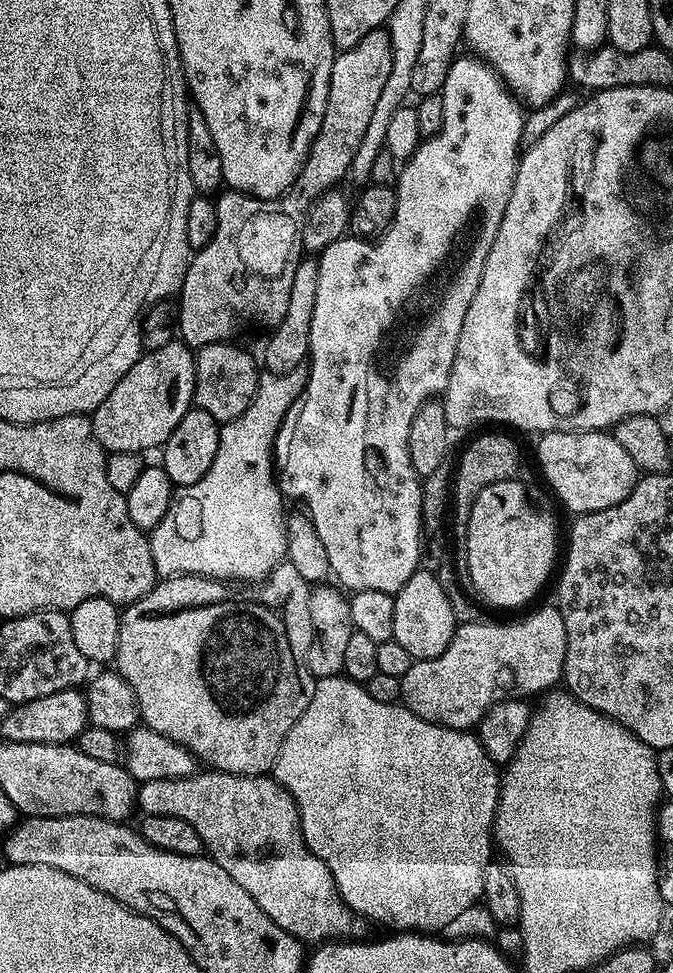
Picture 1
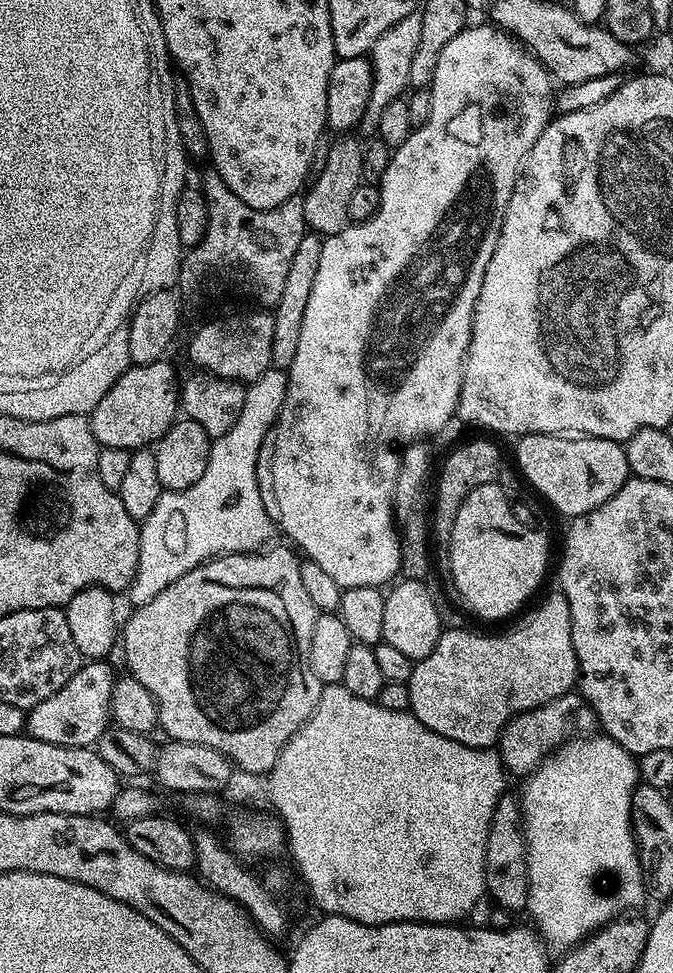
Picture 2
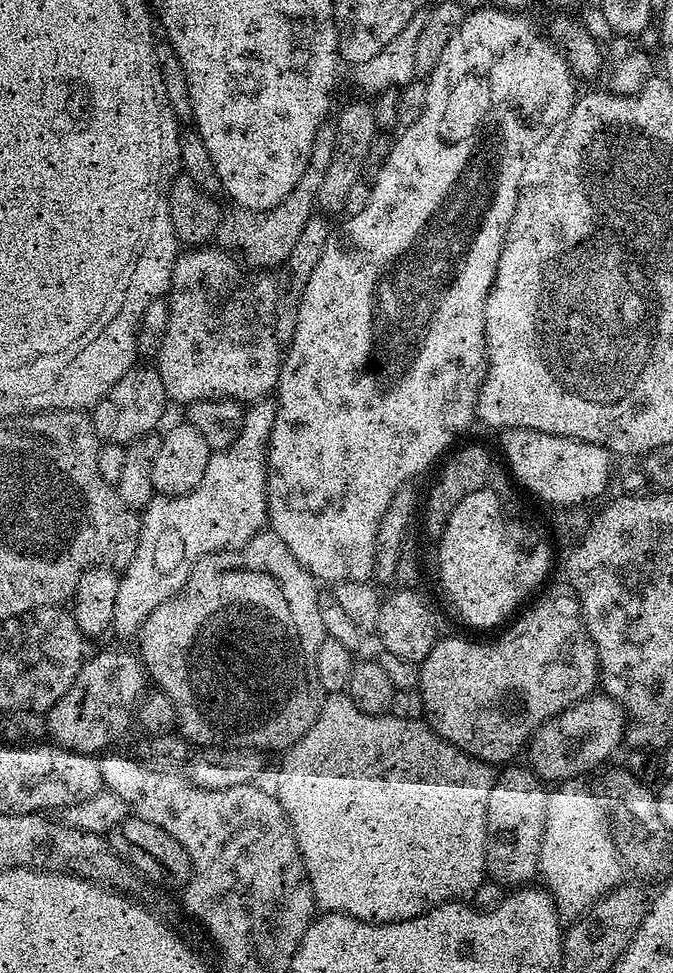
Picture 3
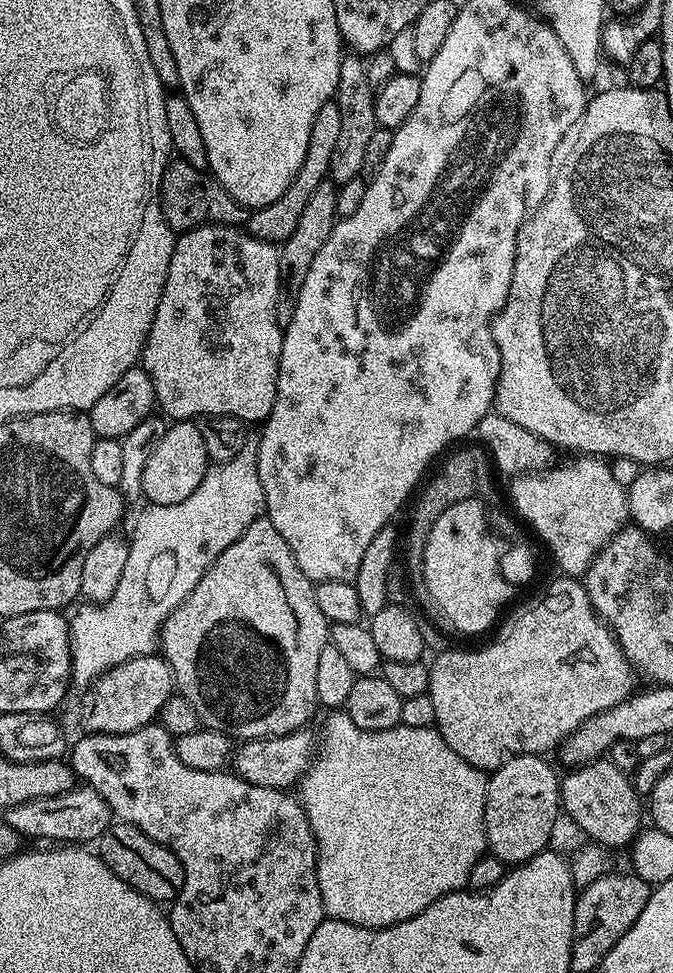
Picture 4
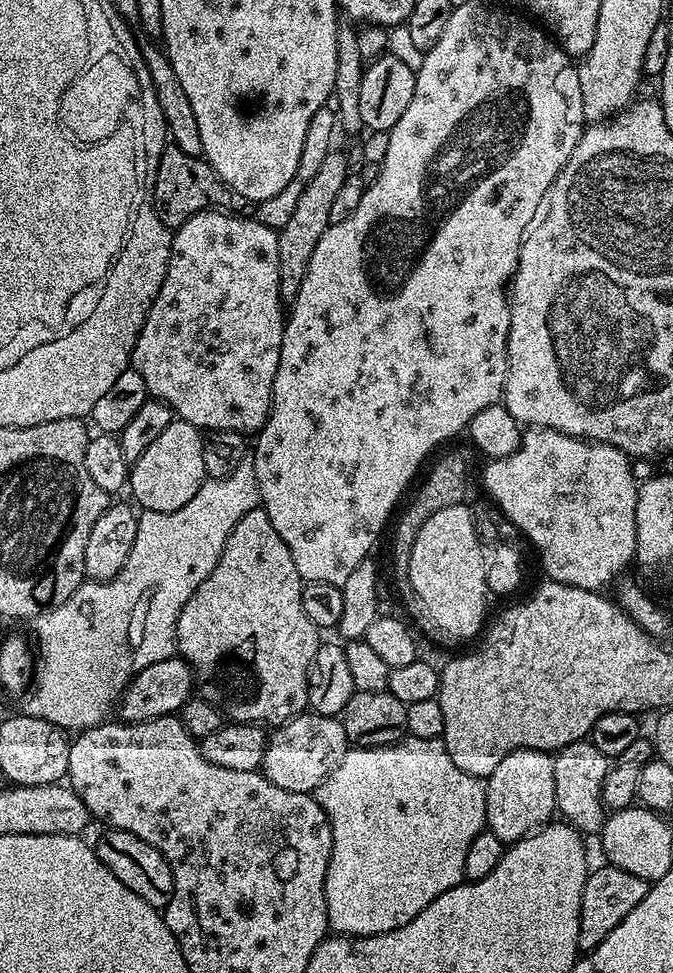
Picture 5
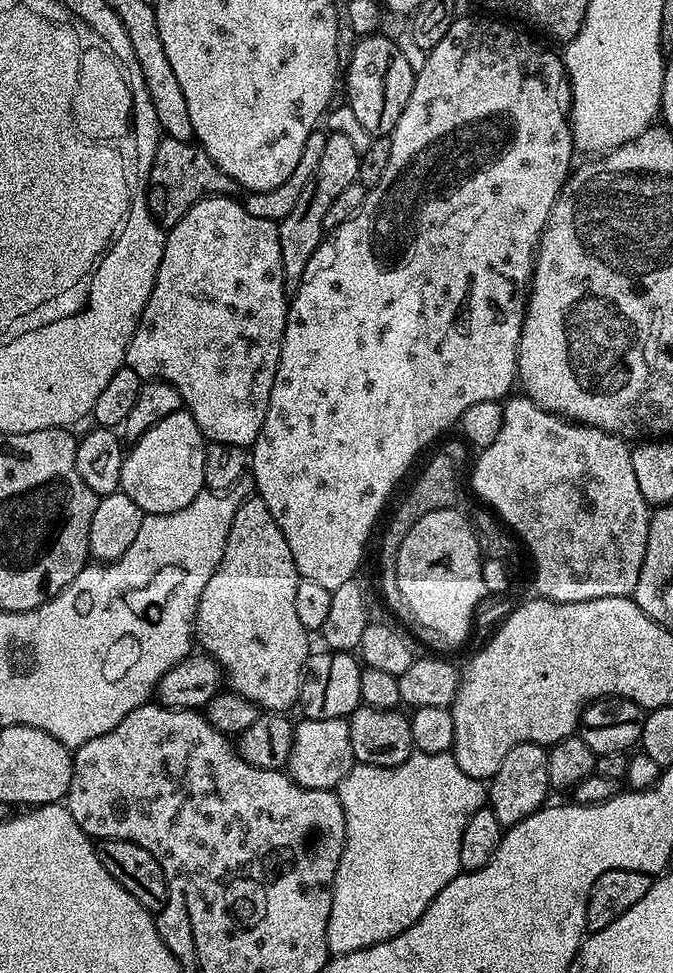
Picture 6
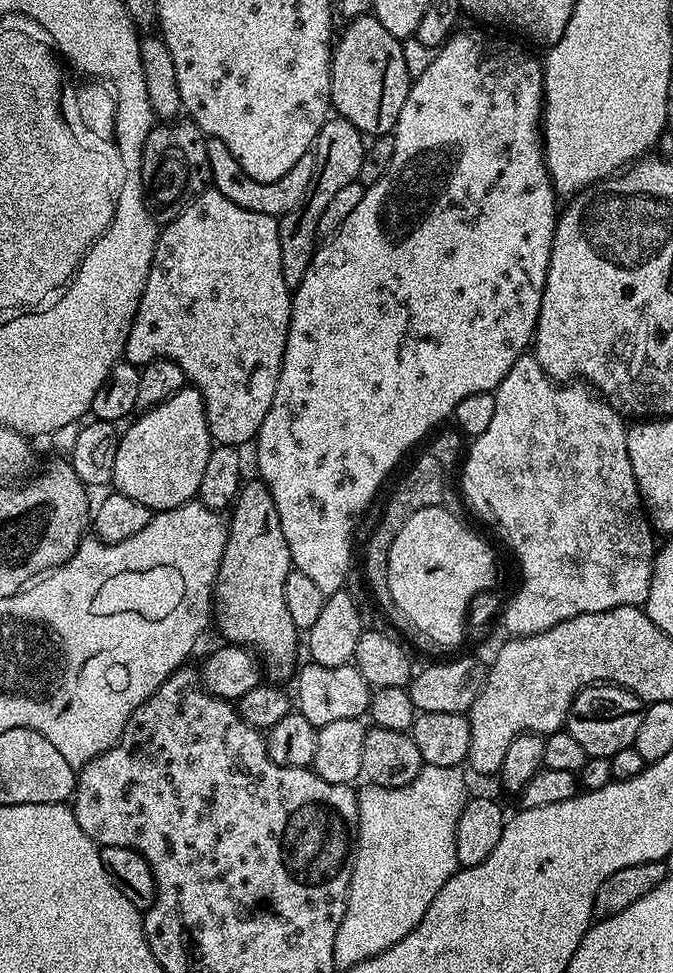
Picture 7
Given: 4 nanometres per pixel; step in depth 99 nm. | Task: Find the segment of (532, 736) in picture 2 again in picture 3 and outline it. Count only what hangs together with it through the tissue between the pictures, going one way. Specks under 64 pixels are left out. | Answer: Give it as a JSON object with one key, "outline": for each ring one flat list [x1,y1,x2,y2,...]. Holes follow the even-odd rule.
{"outline":[[593,694,579,700,565,712,547,720,532,737,526,748,527,763,533,772,545,782,572,782,575,776,592,772,614,750,623,745,627,731,627,715,620,704,603,694]]}

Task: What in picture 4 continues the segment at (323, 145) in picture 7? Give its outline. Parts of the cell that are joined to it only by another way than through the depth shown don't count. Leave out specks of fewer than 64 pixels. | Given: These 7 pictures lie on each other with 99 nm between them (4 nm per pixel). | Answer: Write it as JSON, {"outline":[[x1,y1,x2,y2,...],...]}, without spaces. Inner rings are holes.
{"outline":[[331,179,322,182,314,194,310,194,310,202,306,202,302,215,298,217,298,226,294,226,294,234,286,238,280,245,280,285,276,299,276,317,281,326,286,326,290,318,294,318,294,306,298,302,298,290,302,290,302,282,306,274,310,274,310,266,314,262,314,254,322,250,326,238,330,238,332,227,337,222,336,214,337,185]]}

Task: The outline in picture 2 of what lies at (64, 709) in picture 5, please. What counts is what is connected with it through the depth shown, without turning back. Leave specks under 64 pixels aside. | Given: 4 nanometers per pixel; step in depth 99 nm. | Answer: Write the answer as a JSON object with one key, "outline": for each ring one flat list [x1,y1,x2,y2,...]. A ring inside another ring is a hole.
{"outline":[[269,370,261,379,255,381,254,386,245,387,242,414,238,414,238,422,234,422,234,426,230,426,226,434,212,440,208,465,202,478,198,478,194,486,181,492,161,491,158,506,154,506,154,510,140,524,138,570,132,579,130,589,133,605,139,606,150,602,158,594,162,594,162,590,166,590,170,582,182,578,182,574,205,564,213,556,227,556,230,552,254,552,263,549,269,543,267,540,271,538,272,532,274,533,274,521,268,510,262,484,260,488,260,480,256,477,256,467,260,464,260,451,264,448,264,439,267,436,269,439,277,420,280,419,280,411,286,402,287,385,287,371]]}

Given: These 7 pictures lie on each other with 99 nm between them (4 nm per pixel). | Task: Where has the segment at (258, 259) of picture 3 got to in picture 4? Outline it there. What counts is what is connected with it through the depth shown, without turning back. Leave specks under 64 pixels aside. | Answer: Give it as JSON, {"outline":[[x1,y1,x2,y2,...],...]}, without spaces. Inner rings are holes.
{"outline":[[330,102,318,110,314,118,314,126,310,129,310,146,306,146,306,158,290,186,286,186,286,194,278,198,270,206,257,208,249,215,246,221,247,231,260,240,283,242,294,234,294,226,298,226,298,217,302,215,302,209,306,202,310,202,310,194,322,186,322,182,329,179,331,170,330,160,333,157,334,146,337,145,337,137,341,128,341,115,335,102]]}

